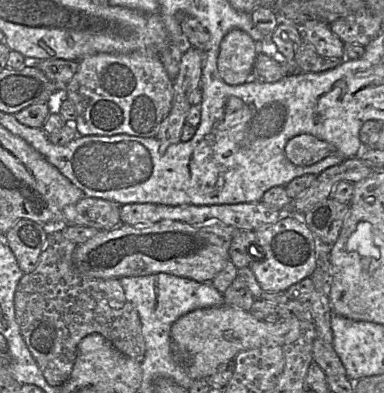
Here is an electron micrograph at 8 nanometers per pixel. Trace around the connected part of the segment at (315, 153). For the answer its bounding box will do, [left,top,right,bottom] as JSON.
[285,134,339,166]

